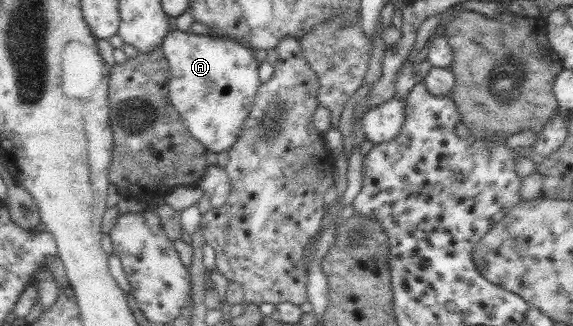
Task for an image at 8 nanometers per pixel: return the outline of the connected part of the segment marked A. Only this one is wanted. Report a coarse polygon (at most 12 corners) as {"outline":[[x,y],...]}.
{"outline":[[171,30],[168,95],[208,152],[241,136],[261,61],[233,38]]}

